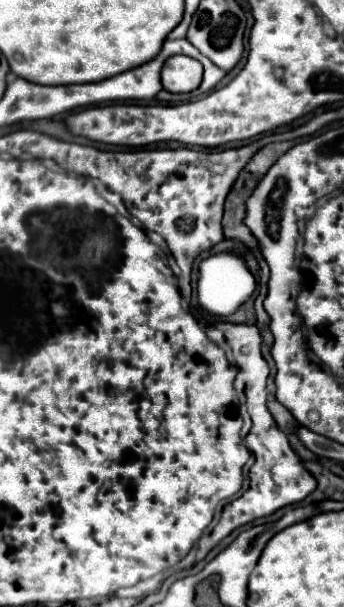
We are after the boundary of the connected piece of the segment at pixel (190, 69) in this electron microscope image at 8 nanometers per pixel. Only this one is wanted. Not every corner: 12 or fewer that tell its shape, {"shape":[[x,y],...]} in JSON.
{"shape":[[174,55],[162,67],[170,93],[190,93],[202,81],[202,63]]}

